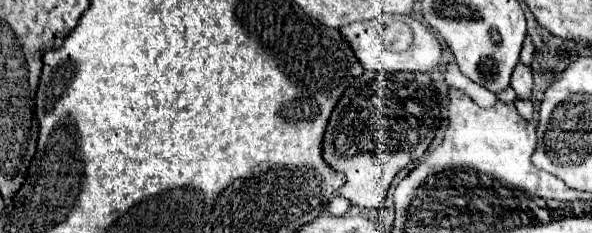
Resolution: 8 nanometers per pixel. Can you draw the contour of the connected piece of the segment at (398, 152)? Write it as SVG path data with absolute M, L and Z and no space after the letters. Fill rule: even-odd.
M364 72L358 76L336 104L324 134L324 160L346 174L342 196L362 208L382 208L392 178L412 160L420 158L440 128L440 100L436 86L426 72Z

